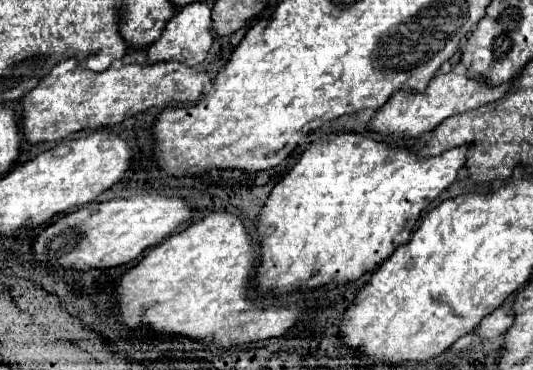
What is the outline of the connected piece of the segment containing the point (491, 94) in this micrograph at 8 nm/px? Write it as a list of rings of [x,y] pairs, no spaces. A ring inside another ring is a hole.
[[[449,71],[445,75],[435,75],[429,85],[425,87],[425,91],[397,91],[375,115],[375,119],[369,123],[369,129],[377,131],[377,133],[389,133],[389,135],[405,135],[405,137],[419,137],[425,131],[433,131],[439,123],[443,123],[443,119],[455,115],[455,113],[463,113],[469,109],[477,109],[481,105],[493,103],[497,99],[501,99],[511,85],[515,83],[517,77],[513,77],[511,81],[493,87],[483,79],[471,79],[467,75]]]

